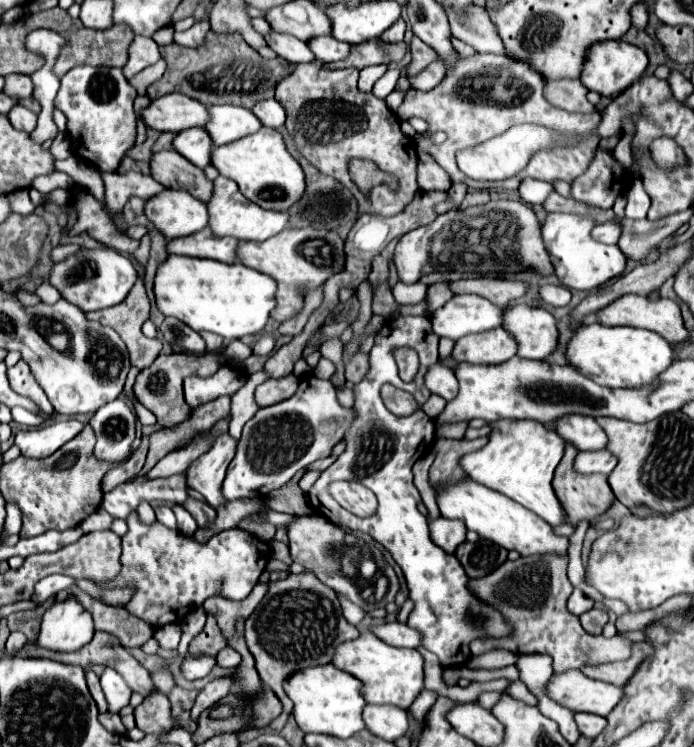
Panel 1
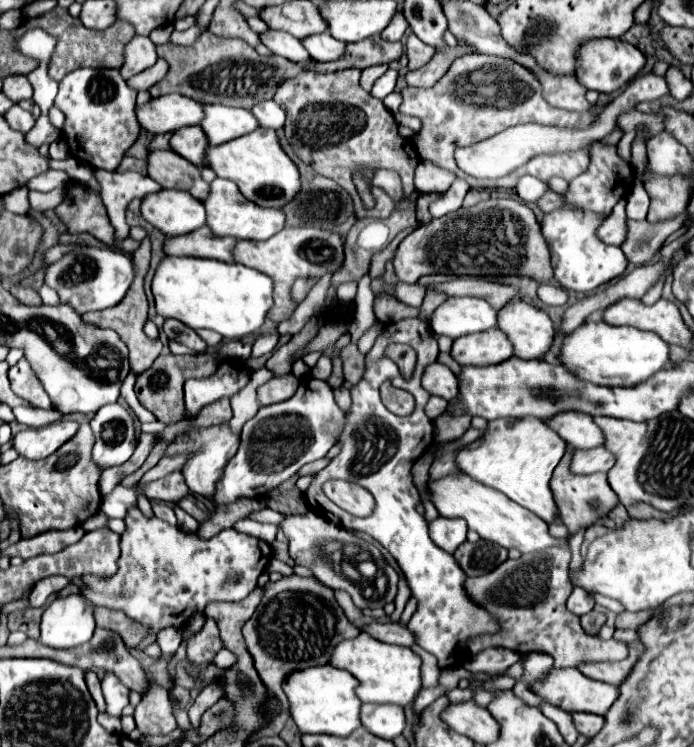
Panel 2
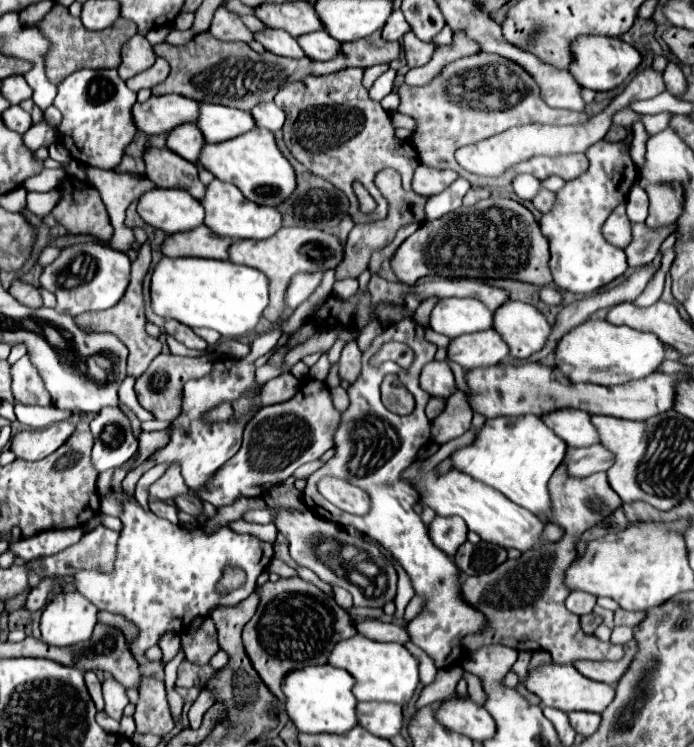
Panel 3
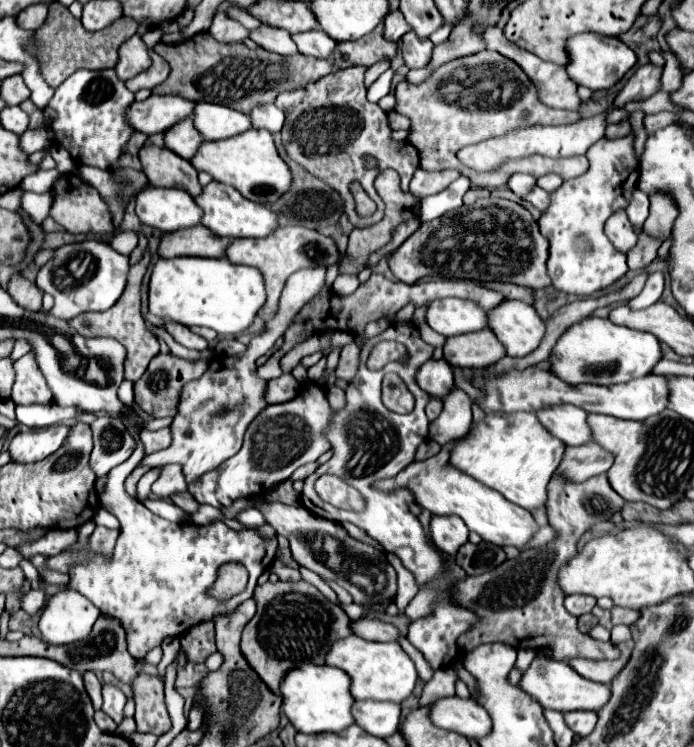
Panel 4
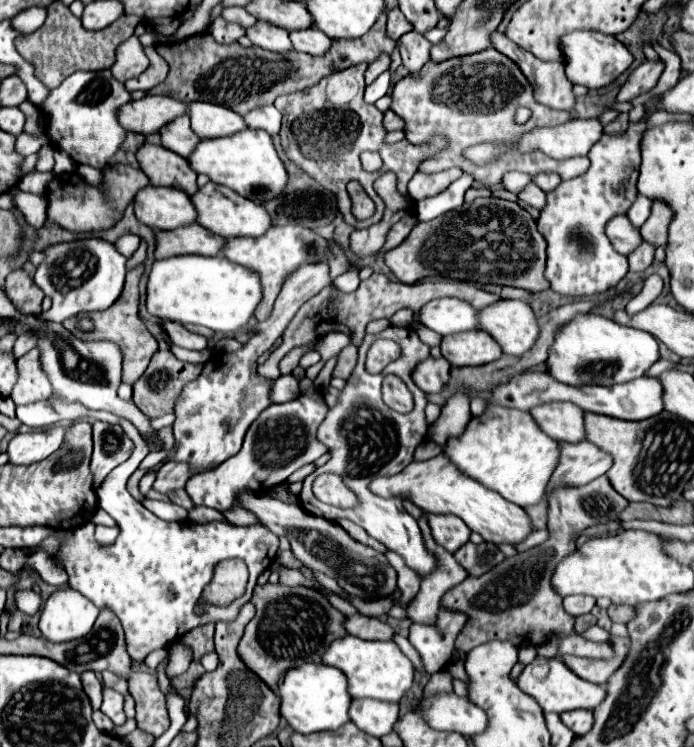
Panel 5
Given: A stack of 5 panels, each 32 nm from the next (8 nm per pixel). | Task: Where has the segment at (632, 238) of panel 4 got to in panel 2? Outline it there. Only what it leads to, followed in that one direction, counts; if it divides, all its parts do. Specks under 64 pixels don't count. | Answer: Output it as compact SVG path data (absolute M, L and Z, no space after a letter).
M620 200L614 206L616 210L612 210L612 214L596 230L600 240L604 240L606 244L620 246L624 242L624 238L626 238L626 214L624 214L624 206L626 206L626 200Z

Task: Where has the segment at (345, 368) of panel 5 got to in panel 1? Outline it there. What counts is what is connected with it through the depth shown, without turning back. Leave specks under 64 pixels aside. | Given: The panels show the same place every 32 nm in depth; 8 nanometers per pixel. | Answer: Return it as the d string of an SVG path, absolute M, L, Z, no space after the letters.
M358 352L352 362L346 366L346 380L358 384L360 380L364 380L364 376L368 374L368 354Z

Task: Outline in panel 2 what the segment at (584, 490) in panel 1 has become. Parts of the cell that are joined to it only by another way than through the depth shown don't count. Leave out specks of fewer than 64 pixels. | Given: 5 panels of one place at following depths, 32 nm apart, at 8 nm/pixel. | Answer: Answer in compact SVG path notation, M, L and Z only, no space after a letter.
M566 448L564 458L560 460L560 464L554 470L554 476L550 480L550 488L554 494L554 500L558 504L558 512L560 512L560 522L566 524L570 528L570 532L574 534L578 528L582 526L592 526L598 518L606 516L616 504L618 504L618 496L612 492L606 474L592 474L592 476L576 476L570 472L570 462L572 462L572 452L574 448Z

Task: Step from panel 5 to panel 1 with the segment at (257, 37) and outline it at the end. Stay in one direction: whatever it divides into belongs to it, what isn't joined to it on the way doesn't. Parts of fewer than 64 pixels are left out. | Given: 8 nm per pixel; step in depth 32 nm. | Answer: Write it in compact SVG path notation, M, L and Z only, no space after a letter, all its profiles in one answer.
M272 32L270 36L266 36L266 42L280 58L286 58L290 62L312 62L312 60L316 60L316 56L312 56L312 52L308 48L308 42L296 40L294 36Z

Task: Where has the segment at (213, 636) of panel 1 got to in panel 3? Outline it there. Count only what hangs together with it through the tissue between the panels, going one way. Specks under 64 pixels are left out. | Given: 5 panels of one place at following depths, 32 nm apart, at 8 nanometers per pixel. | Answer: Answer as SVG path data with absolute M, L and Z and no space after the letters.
M206 618L198 630L190 630L190 634L182 634L180 638L186 660L192 664L206 664L220 650L216 640L216 626L210 618Z

